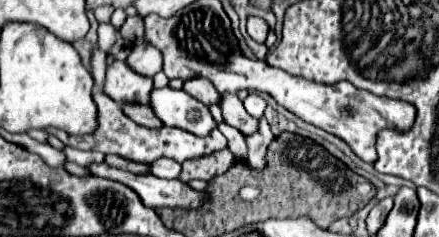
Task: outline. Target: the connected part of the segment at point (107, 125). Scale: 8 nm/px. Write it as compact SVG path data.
M93 90L93 100L95 100L95 106L97 106L99 128L91 136L67 136L67 132L59 132L57 128L45 128L45 132L57 136L63 144L79 148L79 150L99 150L103 154L117 154L125 160L145 162L145 164L153 162L157 158L163 158L163 156L171 158L171 160L177 160L177 162L183 162L187 158L197 158L197 156L203 156L203 154L211 154L211 152L221 150L225 146L225 138L221 136L219 130L209 132L207 136L195 136L191 132L183 132L181 128L169 128L169 126L151 130L151 128L139 126L133 120L129 120L123 114L121 106L115 100L111 100L107 94L103 94L101 90Z

